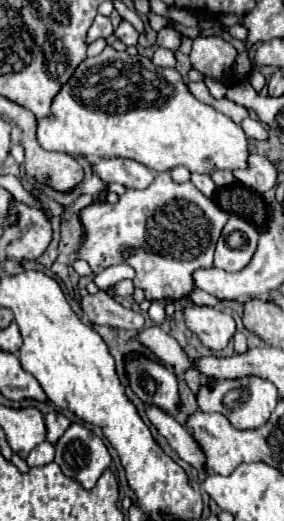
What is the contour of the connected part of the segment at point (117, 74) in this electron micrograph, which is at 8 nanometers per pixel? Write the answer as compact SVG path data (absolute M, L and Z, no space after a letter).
M105 47L97 57L85 59L71 79L51 101L51 113L37 119L37 141L47 151L63 151L69 155L95 155L95 157L127 157L135 159L149 169L163 173L177 165L187 167L191 173L213 173L215 169L243 169L247 167L247 135L227 115L215 111L211 105L197 101L185 87L177 69L163 69L147 57L131 59L113 47Z

